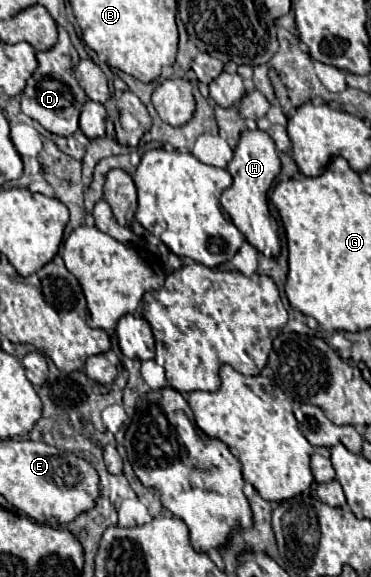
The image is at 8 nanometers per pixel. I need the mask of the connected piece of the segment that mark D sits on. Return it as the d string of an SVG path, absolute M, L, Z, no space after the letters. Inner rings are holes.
M58 27L58 43L50 51L36 53L38 69L26 81L24 91L20 93L20 107L22 111L38 121L46 131L62 137L70 137L78 129L78 117L86 103L86 93L76 81L74 67L78 65L78 53L68 39L68 33Z

